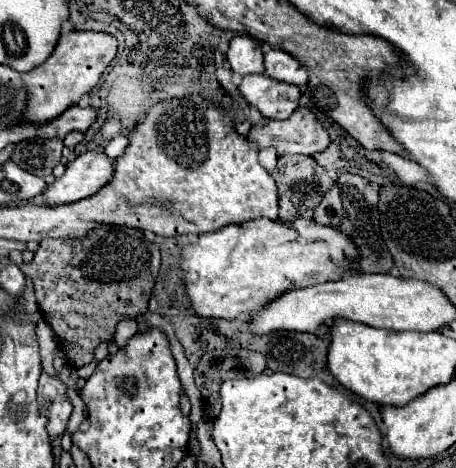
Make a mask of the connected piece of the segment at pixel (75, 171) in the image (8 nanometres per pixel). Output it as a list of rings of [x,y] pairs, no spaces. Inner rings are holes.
[[[100,148],[80,154],[74,162],[66,164],[64,176],[56,178],[44,190],[44,196],[48,198],[46,204],[70,204],[96,194],[112,180],[114,164],[116,162],[108,158]]]

